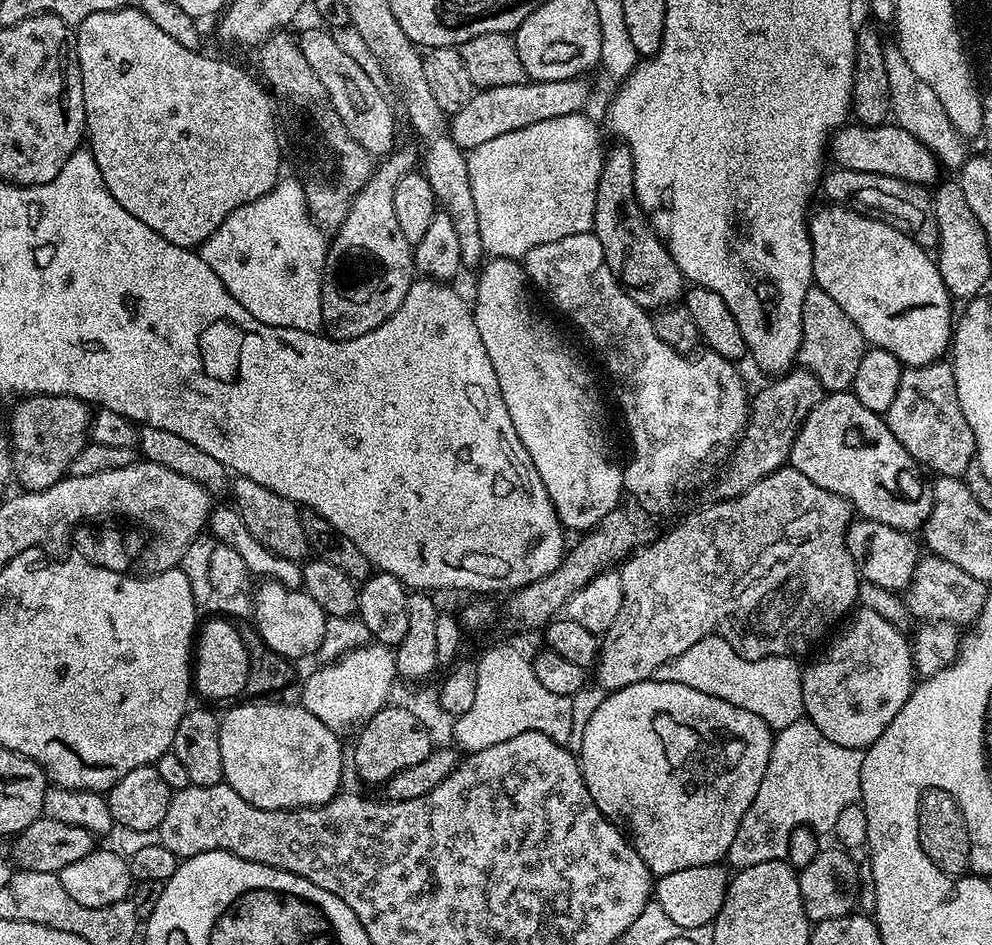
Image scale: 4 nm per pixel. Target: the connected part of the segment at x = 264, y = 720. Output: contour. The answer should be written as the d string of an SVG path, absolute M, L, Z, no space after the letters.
M252 702L256 704L240 704L237 708L232 708L228 713L223 713L220 722L220 741L222 742L222 770L224 771L223 783L230 785L234 790L238 790L238 794L242 794L242 798L246 798L246 802L250 802L259 808L266 810L278 810L279 808L313 808L319 804L330 802L341 791L340 775L344 772L344 764L346 768L346 756L340 753L340 744L336 741L337 733L332 731L322 723L314 714L307 709L295 704L264 704L268 702Z

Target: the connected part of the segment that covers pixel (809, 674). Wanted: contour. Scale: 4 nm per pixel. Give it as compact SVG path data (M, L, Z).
M860 608L847 624L848 629L821 654L820 661L806 668L803 673L802 698L807 719L818 726L828 738L838 742L840 746L864 750L881 736L886 726L890 726L894 714L902 710L912 693L913 645L909 637L908 640L904 637L905 633L901 629L870 608Z

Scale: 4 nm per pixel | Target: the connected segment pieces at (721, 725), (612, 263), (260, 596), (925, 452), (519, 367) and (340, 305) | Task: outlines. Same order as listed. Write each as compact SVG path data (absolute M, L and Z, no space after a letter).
M663 678L634 682L625 688L609 691L605 696L608 697L597 708L591 709L590 722L586 722L586 730L582 734L582 746L578 749L580 771L584 774L590 798L594 798L598 810L602 810L602 814L613 822L625 820L628 823L627 831L631 833L630 839L636 845L636 853L644 859L646 866L657 877L674 874L675 871L685 870L686 867L723 861L734 842L734 834L738 834L738 826L746 810L750 810L758 794L758 786L762 786L762 778L766 774L766 766L772 753L773 729L768 727L764 719L746 711L745 708L739 708L725 700L702 694L690 686L682 686L678 682Z
M616 146L604 157L602 174L598 182L598 194L596 195L596 205L594 206L594 222L592 232L602 242L602 250L614 278L642 306L645 310L659 310L673 307L685 295L686 277L681 274L680 268L674 262L672 253L669 252L667 244L660 239L660 235L652 228L652 223L648 220L648 215L642 210L642 206L636 197L634 190L634 158L626 146Z
M263 581L254 596L253 621L261 638L276 653L291 660L315 655L326 634L328 617L314 598L303 590L293 590L280 583Z
M933 362L923 366L908 366L900 373L900 386L894 402L890 402L886 413L889 430L902 442L902 446L921 465L933 468L935 475L963 477L966 466L976 454L976 435L970 426L968 416L958 402L958 386L952 373L952 365L948 362Z
M498 256L489 259L487 263L479 269L480 281L476 284L476 304L474 300L474 315L478 334L482 334L482 346L486 346L486 354L490 354L490 362L494 366L494 374L498 374L498 386L502 390L502 398L506 402L506 410L510 410L510 422L514 422L514 430L518 430L518 438L522 438L522 446L530 454L542 482L552 499L552 505L556 507L556 515L559 516L561 525L565 529L573 528L576 534L583 534L596 525L606 514L617 511L620 500L620 492L625 491L624 473L621 465L616 465L612 461L612 448L608 445L608 436L604 433L604 424L600 421L600 396L596 393L596 380L592 377L592 372L575 356L568 352L568 344L560 337L560 332L547 320L540 316L536 308L532 308L532 292L530 281L525 273L524 265L519 259L509 258L507 256Z
M399 148L383 157L373 167L370 177L352 197L342 226L335 229L324 258L324 281L322 282L323 331L334 340L353 340L370 334L382 322L386 322L402 306L408 288L414 279L414 248L408 243L402 226L398 226L398 214L394 214L394 190L398 182L411 172L417 171L418 152L412 148Z

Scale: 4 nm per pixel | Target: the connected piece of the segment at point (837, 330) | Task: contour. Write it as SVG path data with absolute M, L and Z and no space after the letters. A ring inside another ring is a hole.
M819 286L809 288L804 299L803 367L815 374L826 390L848 390L854 382L854 374L858 374L865 351L864 336L850 314L846 314L846 310Z

